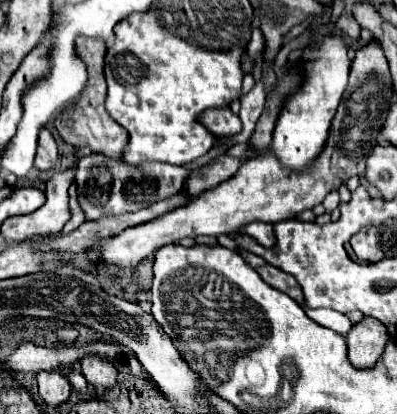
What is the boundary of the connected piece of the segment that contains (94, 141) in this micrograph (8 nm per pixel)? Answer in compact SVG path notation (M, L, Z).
M79 37L77 39L77 53L87 63L89 81L87 81L87 87L83 89L83 93L79 95L77 103L73 107L65 109L55 119L55 127L57 127L59 135L63 137L63 141L69 143L71 147L89 147L91 151L97 151L97 153L101 153L113 161L123 161L123 153L125 153L125 145L129 143L129 135L117 121L111 119L111 115L105 109L107 83L105 83L105 75L103 75L103 61L105 61L107 45L101 39Z

